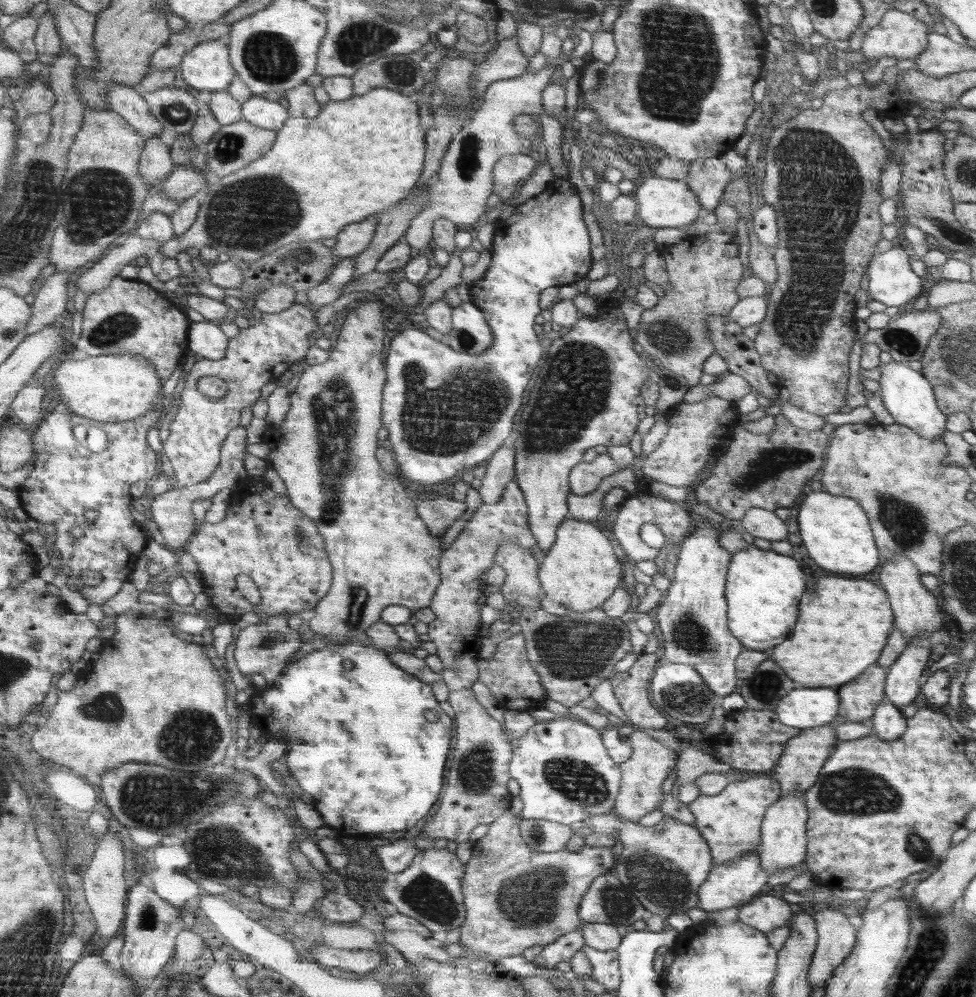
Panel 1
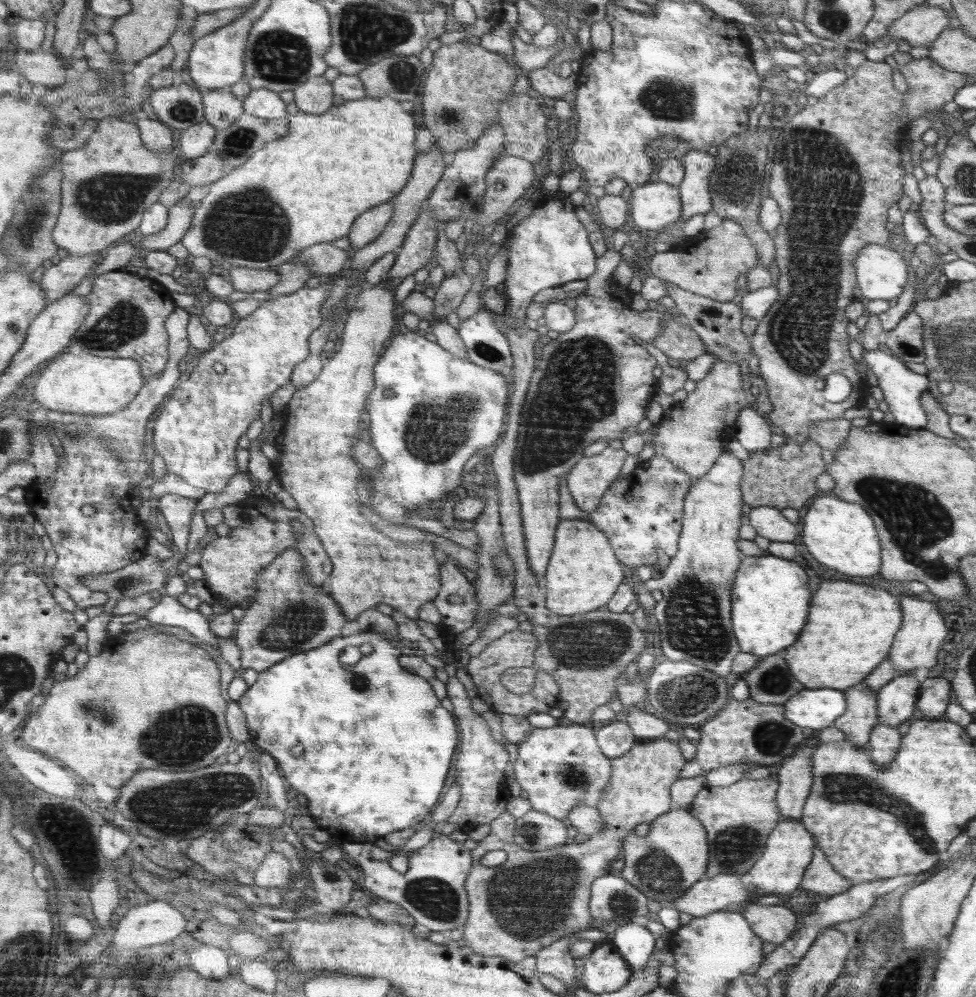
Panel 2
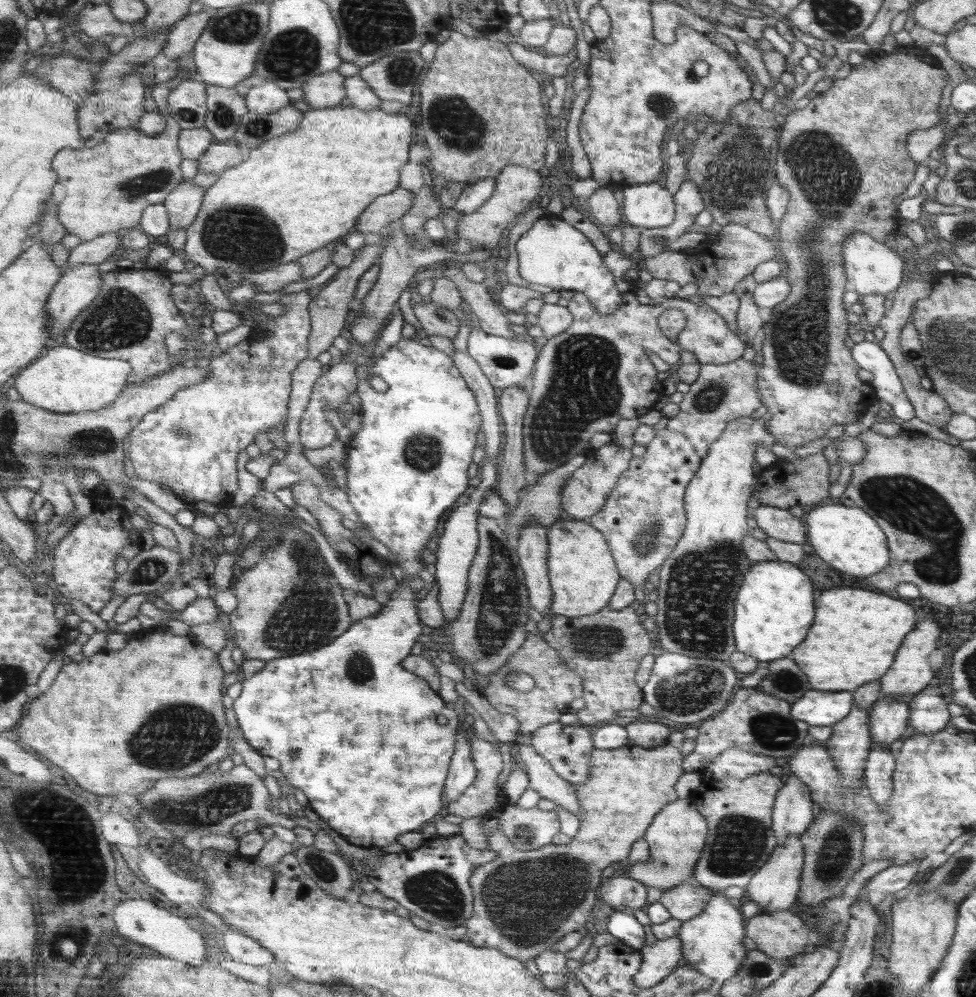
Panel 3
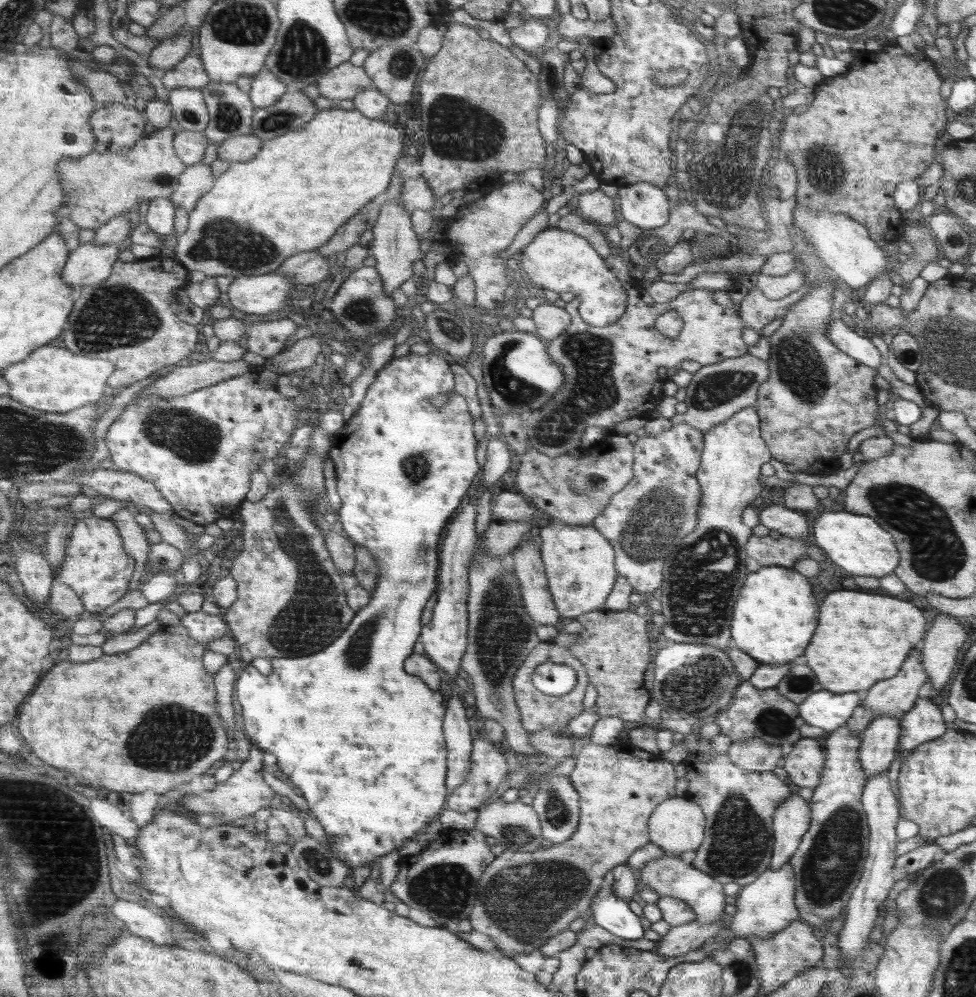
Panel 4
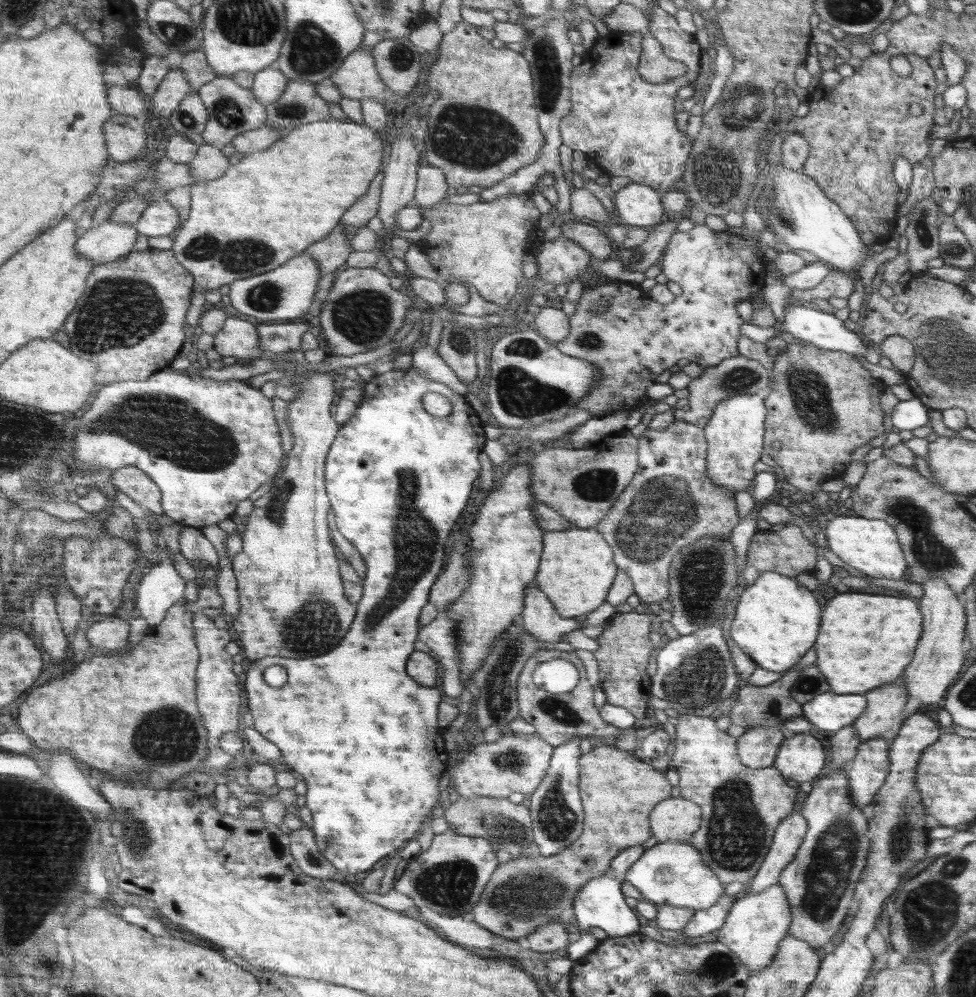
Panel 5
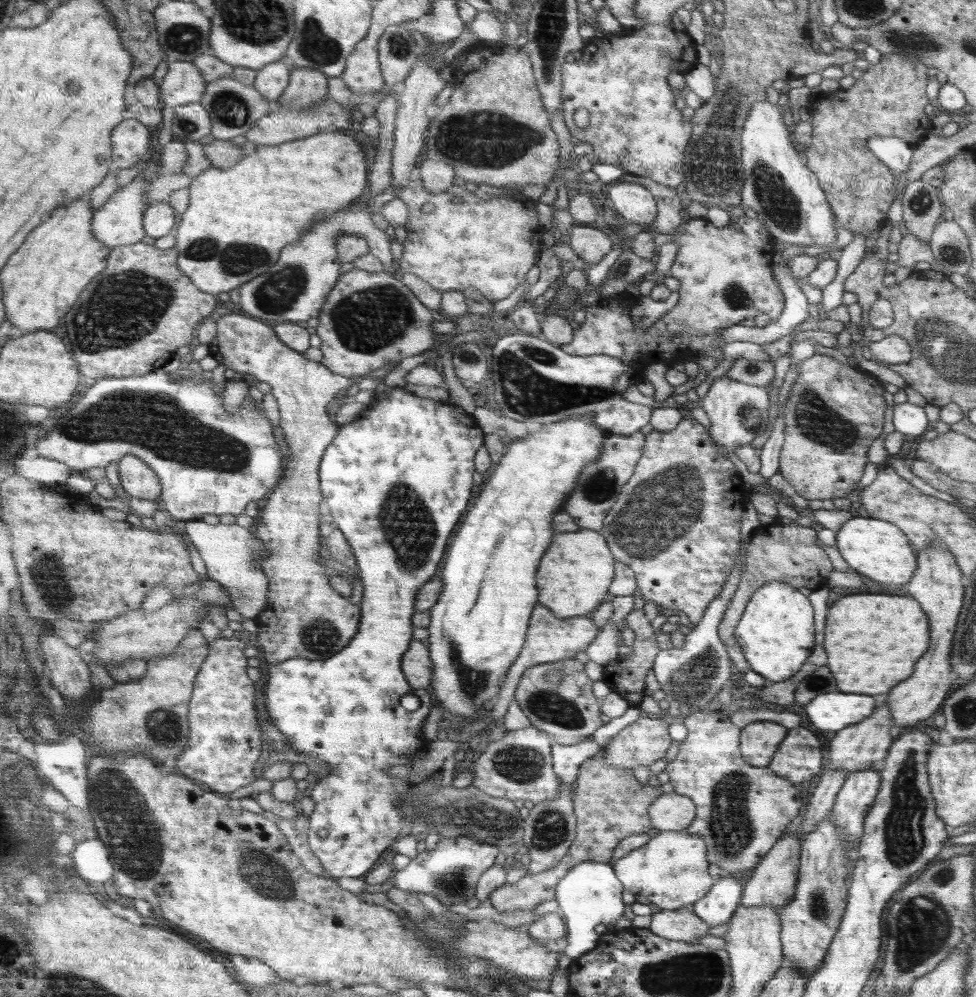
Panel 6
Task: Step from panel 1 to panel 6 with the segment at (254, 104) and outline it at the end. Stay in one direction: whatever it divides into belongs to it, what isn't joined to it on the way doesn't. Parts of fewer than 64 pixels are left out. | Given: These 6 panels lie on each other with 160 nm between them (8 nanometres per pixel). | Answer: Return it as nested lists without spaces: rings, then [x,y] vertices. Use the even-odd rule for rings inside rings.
[[[284,60],[273,62],[257,70],[255,81],[251,84],[266,100],[276,101],[282,96],[285,89],[289,86],[290,77],[292,76],[292,68],[289,63]]]

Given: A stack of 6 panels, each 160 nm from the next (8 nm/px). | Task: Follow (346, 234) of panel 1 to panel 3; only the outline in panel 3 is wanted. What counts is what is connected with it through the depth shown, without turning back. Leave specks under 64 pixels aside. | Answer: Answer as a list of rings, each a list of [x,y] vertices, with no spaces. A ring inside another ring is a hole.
[[[398,187],[390,194],[376,197],[364,213],[357,218],[358,232],[367,234],[382,234],[384,228],[396,218],[407,212],[412,206],[415,188]]]

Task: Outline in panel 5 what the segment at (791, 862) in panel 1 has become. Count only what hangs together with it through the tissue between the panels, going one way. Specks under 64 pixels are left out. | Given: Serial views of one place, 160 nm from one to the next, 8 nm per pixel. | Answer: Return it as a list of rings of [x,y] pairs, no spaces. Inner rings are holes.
[[[779,883],[762,893],[744,891],[729,910],[725,924],[717,929],[717,939],[729,946],[753,974],[754,971],[773,964],[778,952],[781,951],[781,942],[788,936],[792,920],[790,902]]]

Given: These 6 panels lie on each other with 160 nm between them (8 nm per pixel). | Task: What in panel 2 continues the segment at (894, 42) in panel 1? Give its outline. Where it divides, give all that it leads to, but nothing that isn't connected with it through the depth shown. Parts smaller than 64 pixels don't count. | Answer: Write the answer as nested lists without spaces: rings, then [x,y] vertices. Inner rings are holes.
[[[922,4],[890,23],[887,34],[897,43],[906,40],[911,47],[930,45],[954,19],[950,12]]]

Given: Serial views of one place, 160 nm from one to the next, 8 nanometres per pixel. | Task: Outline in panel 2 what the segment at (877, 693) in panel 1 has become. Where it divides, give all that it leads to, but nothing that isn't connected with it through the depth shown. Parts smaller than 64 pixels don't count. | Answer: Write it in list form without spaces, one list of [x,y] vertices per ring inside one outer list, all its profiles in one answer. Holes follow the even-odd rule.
[[[864,680],[845,691],[846,710],[833,722],[846,738],[861,749],[866,747],[872,729],[879,723],[877,711],[877,692],[873,691]]]

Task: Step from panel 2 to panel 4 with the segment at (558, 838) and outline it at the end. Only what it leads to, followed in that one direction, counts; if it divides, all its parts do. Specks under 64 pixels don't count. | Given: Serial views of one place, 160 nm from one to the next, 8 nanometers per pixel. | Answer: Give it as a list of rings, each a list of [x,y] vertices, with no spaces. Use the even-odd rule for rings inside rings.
[[[520,800],[514,802],[493,801],[484,810],[478,810],[475,828],[484,831],[487,837],[498,845],[508,847],[517,852],[534,852],[541,848],[543,841],[540,829],[540,820],[532,805],[526,805]]]

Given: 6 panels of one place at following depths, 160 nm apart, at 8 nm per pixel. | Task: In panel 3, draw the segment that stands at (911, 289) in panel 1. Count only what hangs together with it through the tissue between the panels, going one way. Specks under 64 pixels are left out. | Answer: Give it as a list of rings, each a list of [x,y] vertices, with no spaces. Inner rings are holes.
[[[853,232],[843,242],[843,257],[848,282],[862,297],[866,294],[894,293],[906,276],[905,260],[895,249],[886,247],[884,243],[874,240],[864,232]]]

